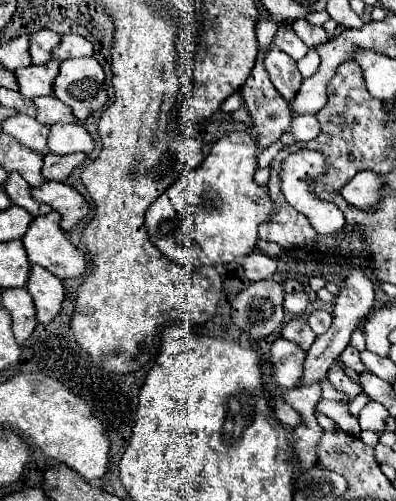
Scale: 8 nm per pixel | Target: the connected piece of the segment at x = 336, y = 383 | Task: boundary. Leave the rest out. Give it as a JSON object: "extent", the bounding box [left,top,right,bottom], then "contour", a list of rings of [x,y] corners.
{"extent":[329,362,363,404],"contour":[[[335,362],[335,364],[331,366],[331,370],[329,370],[329,382],[331,382],[331,386],[333,386],[337,392],[341,392],[341,394],[345,396],[345,400],[341,400],[341,404],[353,402],[353,400],[363,392],[363,386],[361,386],[361,384],[353,382],[349,376],[345,376],[345,374],[339,370],[339,362]]]}

